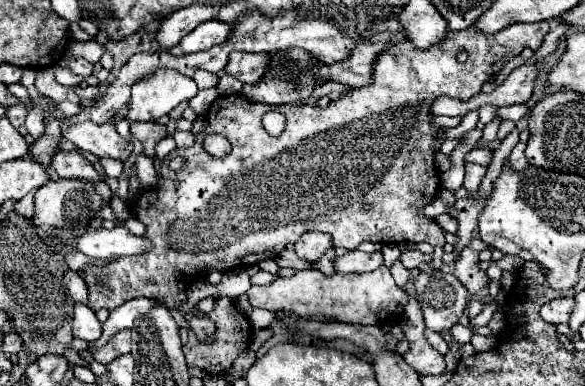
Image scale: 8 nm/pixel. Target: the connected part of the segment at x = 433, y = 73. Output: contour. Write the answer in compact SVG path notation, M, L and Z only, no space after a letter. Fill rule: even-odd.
M472 22L466 30L458 30L458 34L454 34L452 30L448 30L448 36L446 36L446 42L438 42L438 46L430 46L430 50L418 50L416 46L410 46L410 40L402 40L402 42L396 42L396 44L390 44L386 50L382 50L374 64L372 64L372 82L368 86L362 86L362 88L354 88L354 90L348 90L342 94L342 98L330 102L326 108L320 108L320 106L290 106L290 104L284 104L284 106L270 106L270 104L256 104L256 102L250 102L246 98L242 98L240 94L230 94L230 96L218 96L210 110L206 112L206 128L202 132L202 136L208 136L208 134L222 134L230 140L232 144L232 150L230 154L226 154L223 158L215 158L204 150L204 144L202 144L202 138L198 136L193 146L187 149L176 149L172 154L168 154L164 160L162 160L162 168L160 168L160 176L156 180L156 186L152 186L152 190L144 190L132 204L130 204L130 210L134 214L136 220L140 220L144 226L146 226L146 232L144 232L144 238L150 240L152 248L146 252L146 254L136 254L136 256L126 256L126 258L114 258L110 260L108 264L104 266L86 266L82 270L82 278L88 286L88 308L92 310L100 310L100 308L108 308L108 310L114 310L118 306L122 306L126 300L132 300L132 298L140 298L140 296L146 296L146 298L156 298L156 300L162 300L166 302L166 306L170 308L178 308L180 302L186 300L186 290L192 282L196 282L198 278L202 278L204 274L208 274L210 270L218 270L218 272L224 272L228 268L246 268L246 266L252 266L252 264L258 264L266 258L276 258L284 246L288 242L296 242L302 232L310 232L310 230L318 230L318 232L326 232L332 236L332 242L334 246L342 246L342 248L348 248L348 250L354 250L360 242L380 242L380 244L402 244L402 242L410 242L410 244L418 244L418 242L428 242L432 246L444 246L446 244L446 232L442 230L442 226L434 220L434 218L428 218L422 214L424 206L428 206L434 198L436 198L436 190L440 188L440 176L434 168L434 142L438 142L438 136L440 132L444 132L444 128L436 126L432 122L432 102L438 98L438 96L450 96L450 98L456 98L456 100L470 100L472 96L476 96L480 90L482 90L482 84L488 82L494 72L500 72L504 68L506 62L510 62L512 58L516 58L524 48L532 48L532 50L538 50L544 36L548 34L550 26L548 22L538 22L538 24L520 24L520 22L514 22L510 26L506 26L506 30L500 30L498 34L482 34L482 30L476 28L476 22ZM460 52L468 52L468 60L464 64L460 64L456 60L456 56ZM268 110L278 110L286 116L286 128L282 132L282 136L270 136L264 126L262 126L262 116L264 112ZM174 156L182 156L184 158L184 166L182 170L174 172L170 170L170 160ZM102 274L108 274L108 282L104 288L96 288L94 286L94 278L96 276L102 276Z

